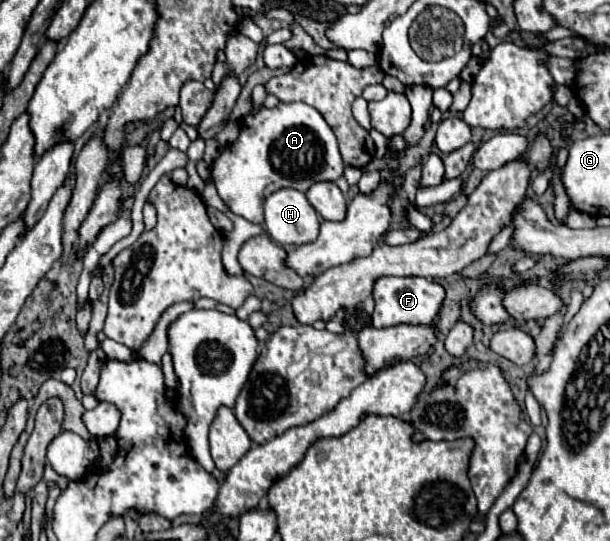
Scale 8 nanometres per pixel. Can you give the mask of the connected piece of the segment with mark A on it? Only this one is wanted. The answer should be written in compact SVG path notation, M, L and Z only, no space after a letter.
M279 103L273 109L259 109L257 115L243 117L239 139L221 149L221 155L211 165L211 179L217 187L219 197L235 215L241 215L251 223L263 225L263 201L267 195L283 187L307 191L313 185L313 181L335 183L343 175L343 167L345 163L337 147L337 137L325 123L323 115L307 103Z

